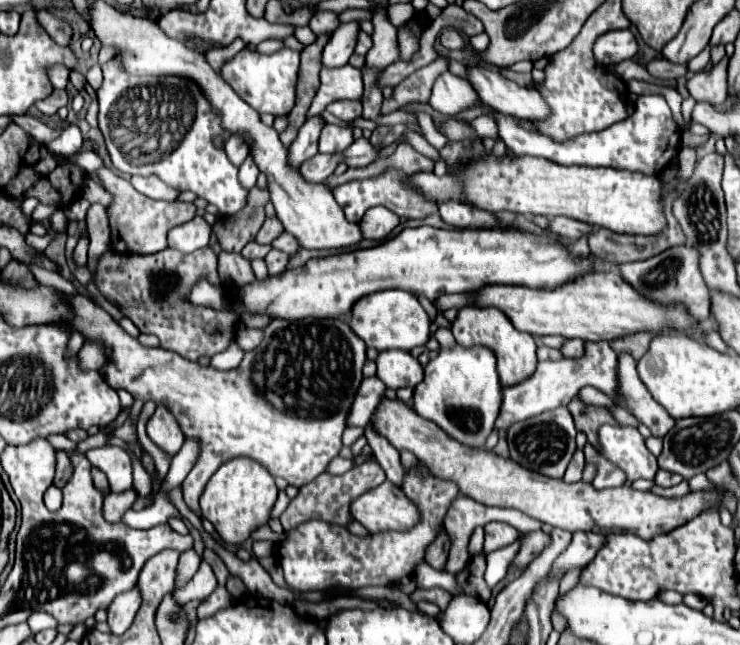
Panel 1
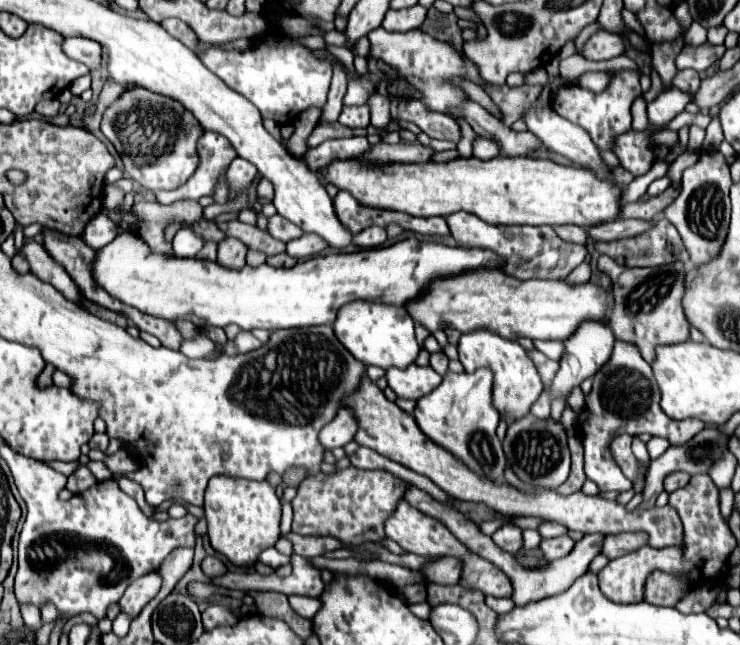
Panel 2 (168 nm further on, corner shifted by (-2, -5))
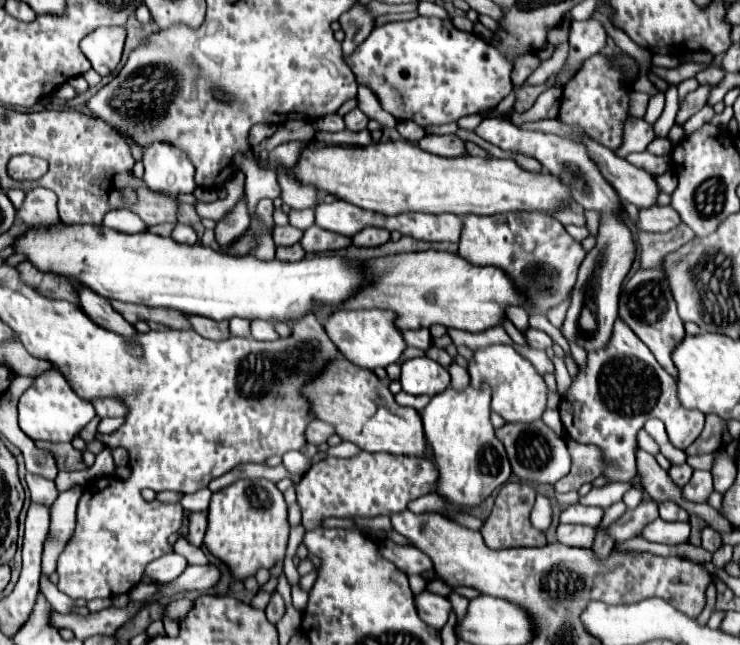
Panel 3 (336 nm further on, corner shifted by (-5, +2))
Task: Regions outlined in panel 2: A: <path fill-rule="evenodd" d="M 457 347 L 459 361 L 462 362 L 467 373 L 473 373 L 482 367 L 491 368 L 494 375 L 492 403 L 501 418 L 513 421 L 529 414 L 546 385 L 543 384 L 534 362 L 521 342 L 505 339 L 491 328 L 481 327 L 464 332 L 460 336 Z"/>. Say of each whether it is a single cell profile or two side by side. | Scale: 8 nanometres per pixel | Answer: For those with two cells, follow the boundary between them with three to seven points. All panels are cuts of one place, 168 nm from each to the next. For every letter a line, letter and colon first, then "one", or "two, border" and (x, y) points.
A: one

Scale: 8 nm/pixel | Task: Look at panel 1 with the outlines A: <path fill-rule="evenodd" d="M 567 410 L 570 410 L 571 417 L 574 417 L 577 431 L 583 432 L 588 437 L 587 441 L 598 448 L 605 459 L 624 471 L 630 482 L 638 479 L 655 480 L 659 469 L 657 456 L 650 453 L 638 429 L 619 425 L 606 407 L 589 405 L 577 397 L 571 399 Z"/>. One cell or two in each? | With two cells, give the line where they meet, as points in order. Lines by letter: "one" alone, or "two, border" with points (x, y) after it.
A: two, border (618, 425), (604, 424), (598, 429), (597, 439), (599, 448)

